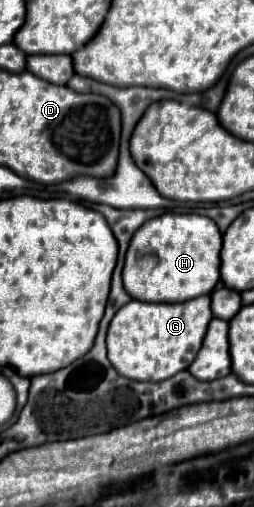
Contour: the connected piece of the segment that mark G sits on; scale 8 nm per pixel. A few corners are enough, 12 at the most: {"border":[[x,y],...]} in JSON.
{"border":[[211,297],[123,305],[109,361],[163,381],[197,357]]}

